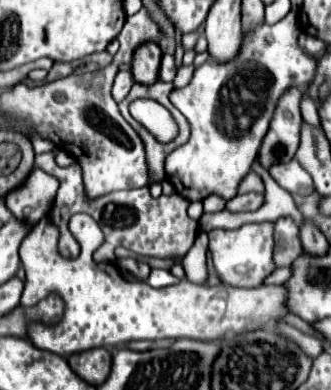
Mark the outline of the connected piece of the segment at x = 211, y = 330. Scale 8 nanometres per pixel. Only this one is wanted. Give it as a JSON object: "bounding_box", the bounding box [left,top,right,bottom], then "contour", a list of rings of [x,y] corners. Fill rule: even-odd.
{"bounding_box":[19,215,289,357],"contour":[[[73,215],[69,229],[81,245],[81,253],[75,259],[59,253],[59,229],[47,217],[43,217],[27,233],[19,247],[21,263],[27,273],[21,307],[33,307],[51,293],[59,295],[65,303],[65,313],[55,325],[33,321],[27,327],[27,337],[37,349],[69,357],[95,347],[117,347],[137,339],[155,341],[187,337],[199,341],[221,341],[265,329],[271,321],[277,321],[289,313],[289,291],[285,285],[239,289],[231,285],[207,287],[191,281],[179,281],[177,285],[153,289],[147,283],[131,283],[121,275],[117,265],[93,261],[91,253],[97,249],[97,245],[101,245],[103,233],[89,215]]]}

